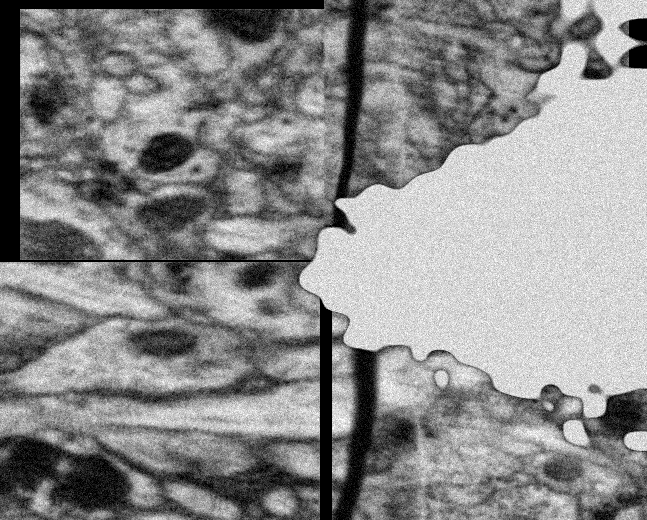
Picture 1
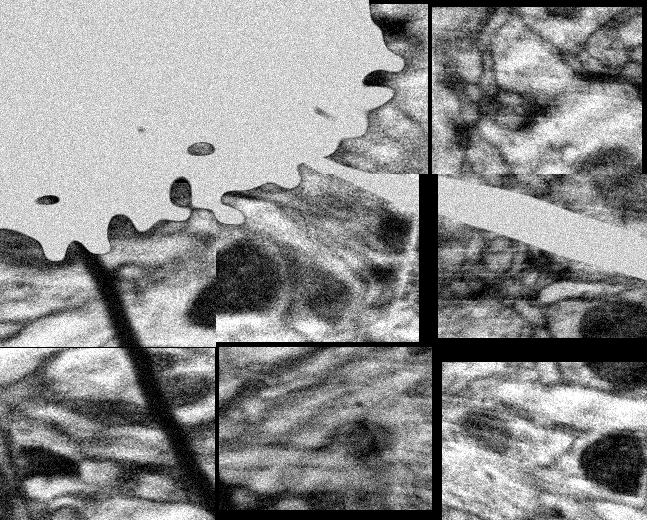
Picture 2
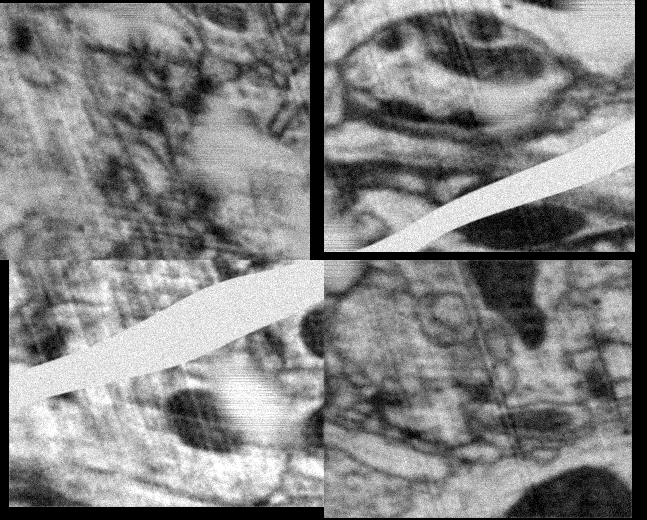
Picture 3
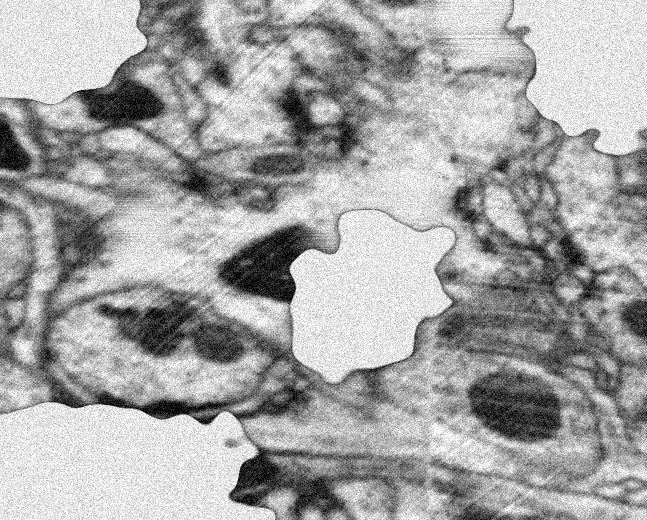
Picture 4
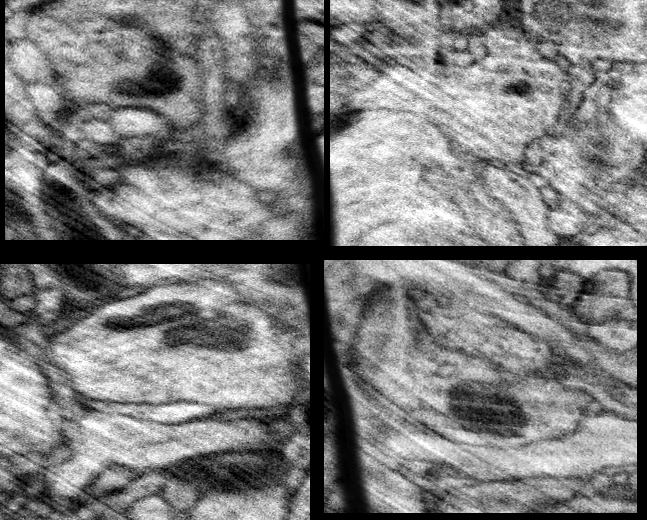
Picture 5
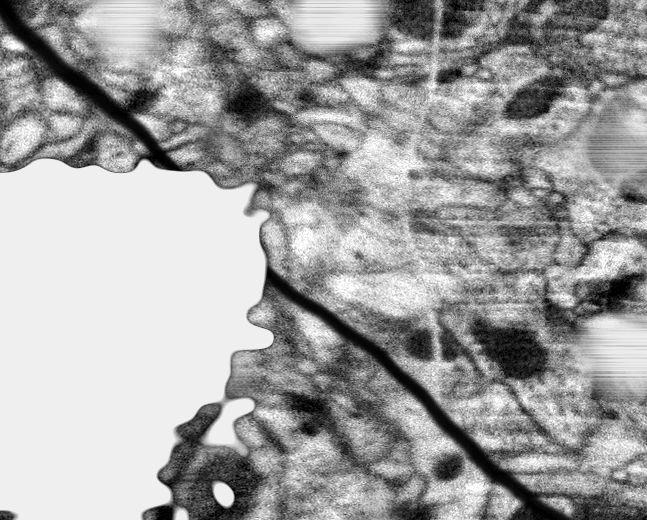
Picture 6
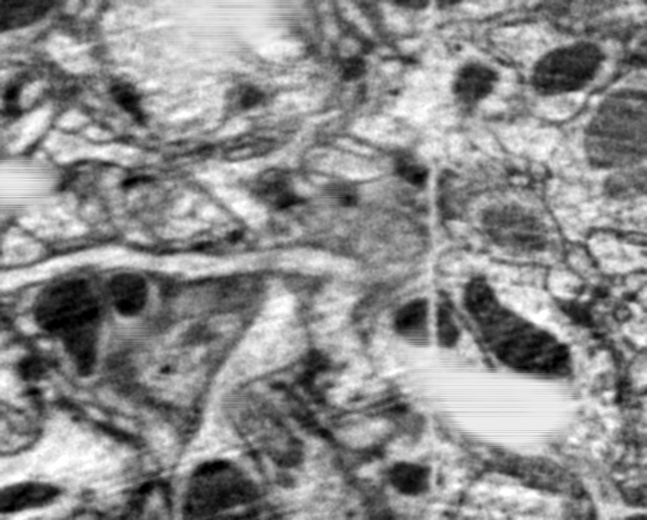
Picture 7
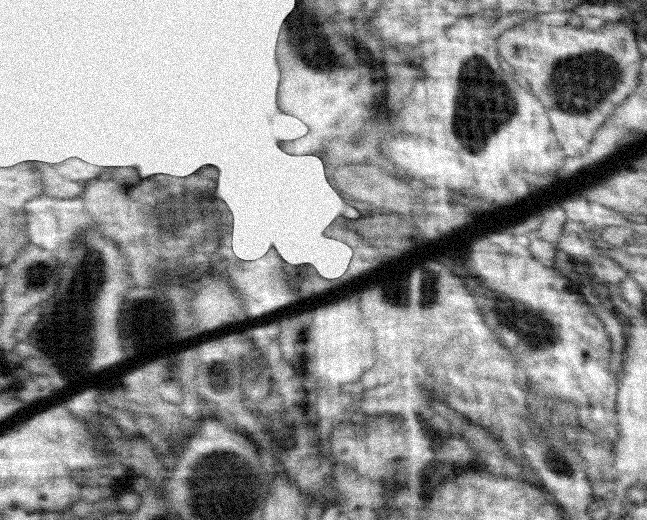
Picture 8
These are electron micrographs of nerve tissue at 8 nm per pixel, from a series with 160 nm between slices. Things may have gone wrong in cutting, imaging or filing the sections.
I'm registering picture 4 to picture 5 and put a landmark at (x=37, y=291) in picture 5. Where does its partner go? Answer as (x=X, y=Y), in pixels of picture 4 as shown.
(x=42, y=273)

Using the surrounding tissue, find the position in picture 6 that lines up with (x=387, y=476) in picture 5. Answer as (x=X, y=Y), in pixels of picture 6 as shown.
(x=465, y=463)

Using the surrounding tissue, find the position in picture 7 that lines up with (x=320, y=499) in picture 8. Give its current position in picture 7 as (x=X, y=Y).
(x=330, y=512)

